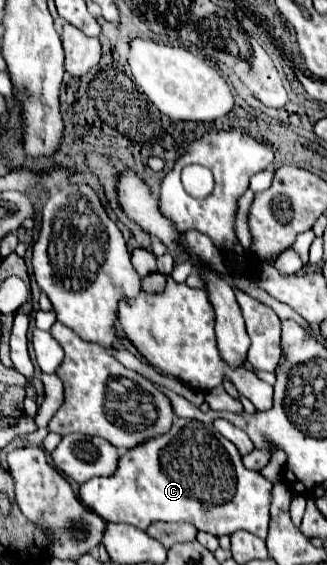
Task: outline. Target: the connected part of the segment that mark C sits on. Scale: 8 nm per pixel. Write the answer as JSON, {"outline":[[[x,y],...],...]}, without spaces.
{"outline":[[[178,418],[168,434],[142,442],[132,450],[124,450],[118,462],[118,470],[110,478],[94,478],[80,486],[80,500],[106,522],[126,522],[138,530],[146,530],[152,522],[190,522],[198,530],[210,532],[216,538],[246,530],[258,538],[266,538],[270,520],[274,484],[256,470],[248,470],[242,464],[238,448],[226,440],[214,426],[206,426],[198,420]]]}

